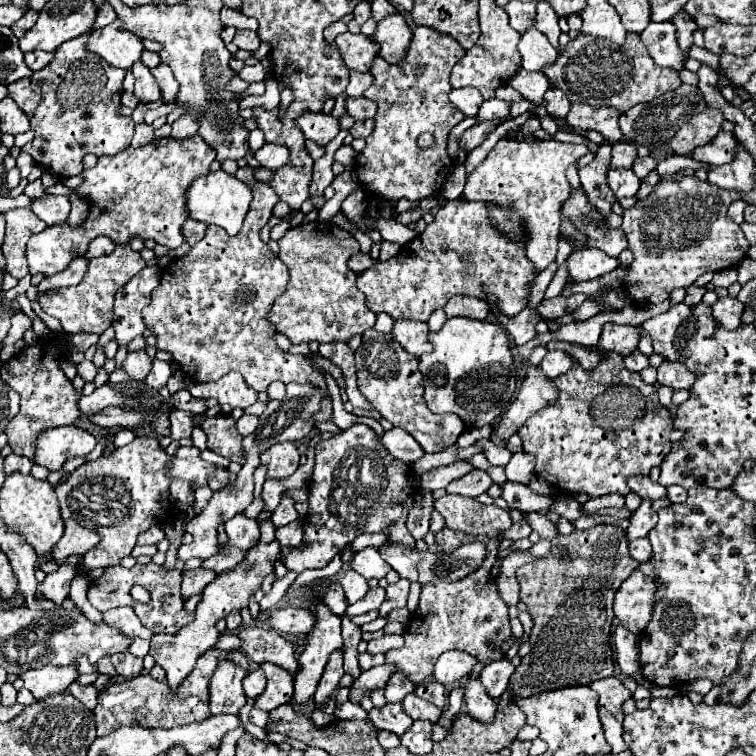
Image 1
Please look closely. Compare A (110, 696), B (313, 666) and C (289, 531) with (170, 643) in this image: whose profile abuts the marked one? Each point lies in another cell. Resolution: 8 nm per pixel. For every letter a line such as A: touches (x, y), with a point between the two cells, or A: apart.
A: touches (188, 674)
B: apart
C: touches (278, 542)

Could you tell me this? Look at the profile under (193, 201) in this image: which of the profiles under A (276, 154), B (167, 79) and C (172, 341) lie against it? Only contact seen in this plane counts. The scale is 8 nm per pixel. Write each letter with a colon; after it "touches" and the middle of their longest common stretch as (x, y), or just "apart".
A: apart
B: apart
C: touches (243, 219)

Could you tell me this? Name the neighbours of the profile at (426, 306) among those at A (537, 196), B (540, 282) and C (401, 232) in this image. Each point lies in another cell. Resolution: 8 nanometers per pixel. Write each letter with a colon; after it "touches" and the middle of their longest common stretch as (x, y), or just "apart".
A: touches (529, 258)
B: touches (529, 287)
C: touches (410, 240)

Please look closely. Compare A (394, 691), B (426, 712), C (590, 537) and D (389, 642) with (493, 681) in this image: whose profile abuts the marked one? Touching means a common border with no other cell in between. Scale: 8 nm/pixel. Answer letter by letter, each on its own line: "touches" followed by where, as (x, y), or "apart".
A: apart
B: apart
C: touches (510, 676)
D: apart

